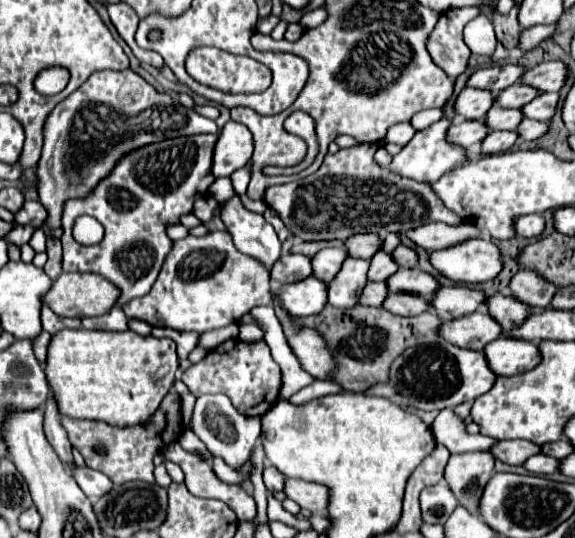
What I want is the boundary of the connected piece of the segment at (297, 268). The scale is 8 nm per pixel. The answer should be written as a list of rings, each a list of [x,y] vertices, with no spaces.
[[[287,254],[281,256],[279,262],[271,268],[271,282],[273,284],[289,284],[311,276],[311,258],[303,254]]]

